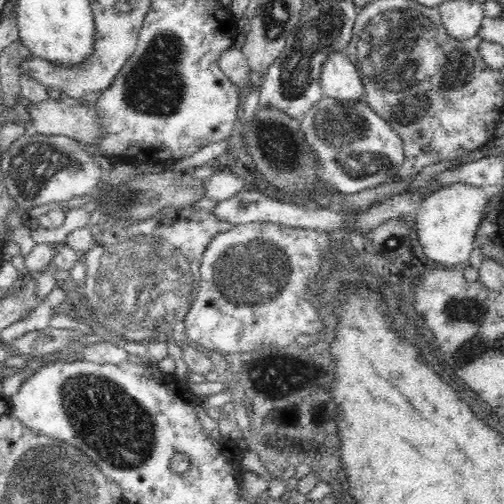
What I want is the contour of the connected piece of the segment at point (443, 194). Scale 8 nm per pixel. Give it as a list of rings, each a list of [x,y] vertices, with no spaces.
[[[452,184],[444,186],[439,192],[433,193],[414,214],[416,220],[417,239],[422,246],[424,254],[437,264],[454,268],[454,265],[467,263],[472,256],[476,234],[486,218],[490,198],[481,188],[467,184]]]

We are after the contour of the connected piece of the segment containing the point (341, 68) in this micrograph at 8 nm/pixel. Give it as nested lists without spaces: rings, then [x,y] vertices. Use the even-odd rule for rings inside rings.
[[[346,50],[330,53],[322,66],[320,85],[323,97],[364,100],[365,88],[359,69]]]

